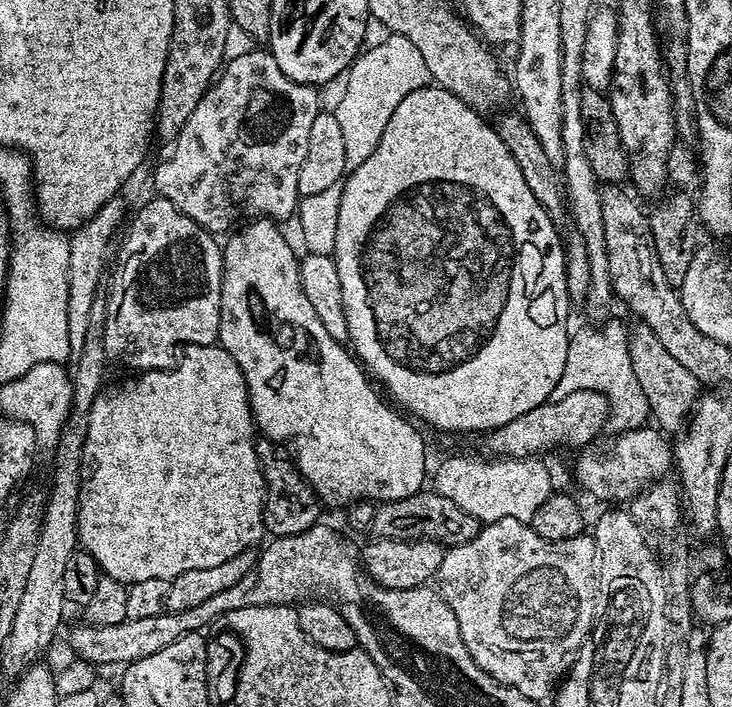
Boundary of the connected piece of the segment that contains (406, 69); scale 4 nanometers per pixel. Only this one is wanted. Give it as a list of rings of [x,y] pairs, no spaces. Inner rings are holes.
[[[388,34],[385,37],[385,40],[378,41],[373,48],[365,47],[357,56],[343,81],[345,82],[344,93],[341,94],[340,101],[334,105],[338,126],[342,129],[342,139],[346,145],[346,169],[348,170],[362,166],[362,162],[366,162],[366,158],[374,154],[382,138],[382,130],[386,130],[386,122],[390,122],[390,114],[394,114],[398,102],[402,102],[406,94],[414,94],[414,90],[429,87],[432,80],[430,70],[426,70],[426,61],[423,60],[422,54],[418,54],[418,46],[414,46],[410,38],[395,34]]]

